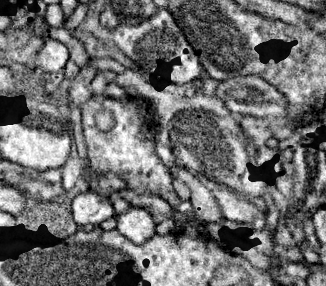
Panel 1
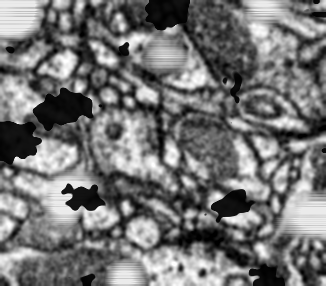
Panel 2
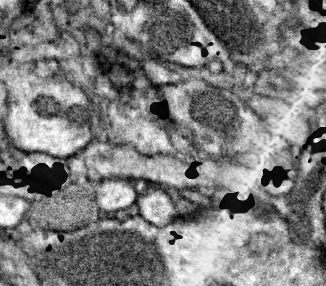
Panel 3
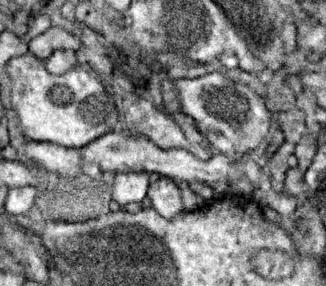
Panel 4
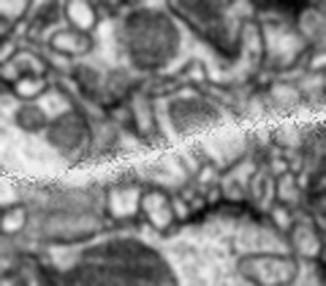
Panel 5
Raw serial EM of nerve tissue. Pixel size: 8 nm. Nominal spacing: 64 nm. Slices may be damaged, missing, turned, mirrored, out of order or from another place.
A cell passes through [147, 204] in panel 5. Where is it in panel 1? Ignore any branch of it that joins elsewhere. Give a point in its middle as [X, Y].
[137, 226]

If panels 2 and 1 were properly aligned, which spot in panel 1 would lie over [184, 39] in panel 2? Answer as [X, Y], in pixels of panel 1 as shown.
[174, 30]

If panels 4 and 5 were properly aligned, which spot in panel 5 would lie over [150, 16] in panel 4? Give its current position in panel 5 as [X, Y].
[117, 34]

